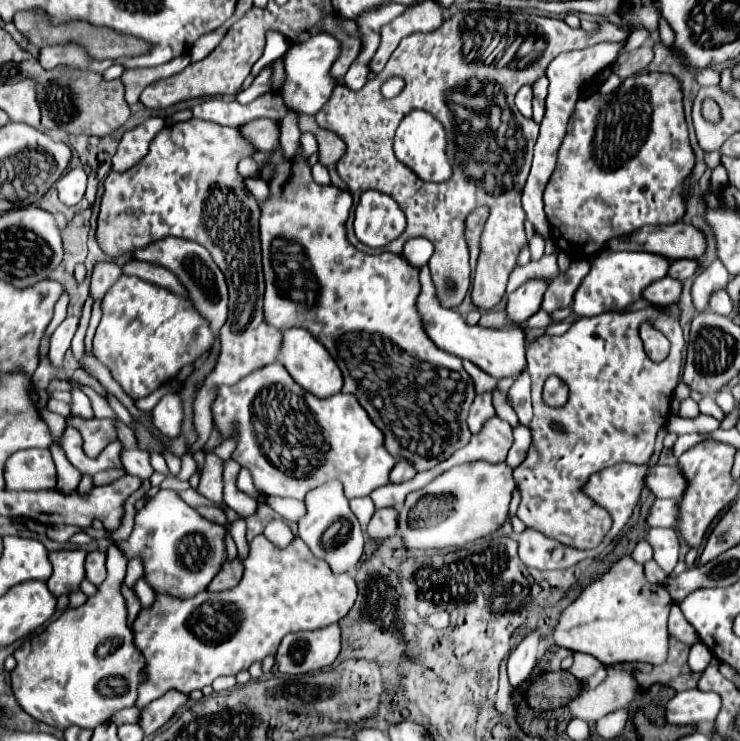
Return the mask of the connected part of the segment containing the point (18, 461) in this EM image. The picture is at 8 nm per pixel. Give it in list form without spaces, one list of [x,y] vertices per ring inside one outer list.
[[[22,450],[6,460],[4,482],[8,490],[56,488],[56,468],[48,450]]]

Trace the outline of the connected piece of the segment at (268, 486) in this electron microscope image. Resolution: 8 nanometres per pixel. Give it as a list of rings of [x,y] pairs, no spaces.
[[[280,362],[262,366],[238,380],[234,386],[220,386],[218,396],[212,404],[214,422],[222,436],[230,436],[234,420],[238,422],[238,446],[232,458],[248,468],[258,492],[266,496],[286,496],[304,502],[304,496],[332,478],[342,482],[348,500],[368,496],[372,490],[390,482],[390,472],[396,466],[396,458],[384,448],[384,434],[374,426],[366,410],[358,404],[354,394],[334,394],[330,398],[316,398],[314,394],[302,390]]]

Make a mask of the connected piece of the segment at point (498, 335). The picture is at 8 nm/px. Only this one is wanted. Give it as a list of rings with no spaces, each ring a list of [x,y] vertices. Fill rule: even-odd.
[[[428,266],[420,268],[420,278],[422,278],[422,294],[418,296],[418,310],[422,314],[426,334],[446,352],[458,356],[458,358],[468,358],[476,366],[480,366],[484,372],[488,372],[494,378],[518,378],[524,368],[526,368],[526,334],[522,326],[512,326],[512,328],[500,328],[500,330],[488,330],[480,326],[468,326],[464,316],[458,314],[456,310],[442,308],[436,300],[434,294],[434,284]]]

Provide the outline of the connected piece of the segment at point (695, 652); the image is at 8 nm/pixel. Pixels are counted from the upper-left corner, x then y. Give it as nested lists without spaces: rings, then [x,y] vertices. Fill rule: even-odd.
[[[696,642],[692,648],[690,648],[690,658],[688,658],[688,664],[692,668],[692,672],[702,672],[712,660],[712,654],[710,650],[704,646],[704,642]]]

